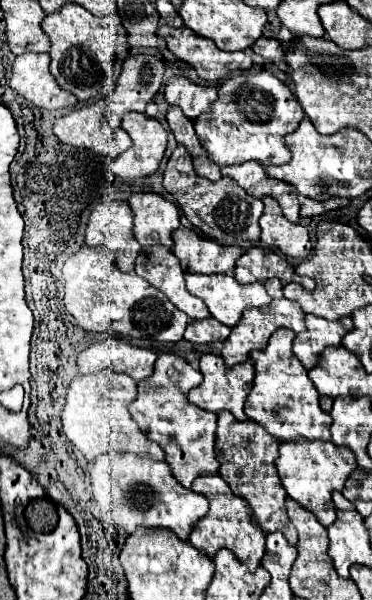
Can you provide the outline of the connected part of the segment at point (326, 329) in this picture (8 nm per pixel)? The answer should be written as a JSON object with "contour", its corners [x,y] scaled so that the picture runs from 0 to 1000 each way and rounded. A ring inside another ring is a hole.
{"contour":[[[823,523],[823,550],[796,557],[790,590],[801,593],[801,600],[828,617],[839,617],[855,607],[871,580],[914,577],[919,560],[930,553],[941,553],[946,543],[952,540],[946,540],[941,527],[930,527],[919,533],[903,533],[903,537],[887,537],[887,533]]]}

